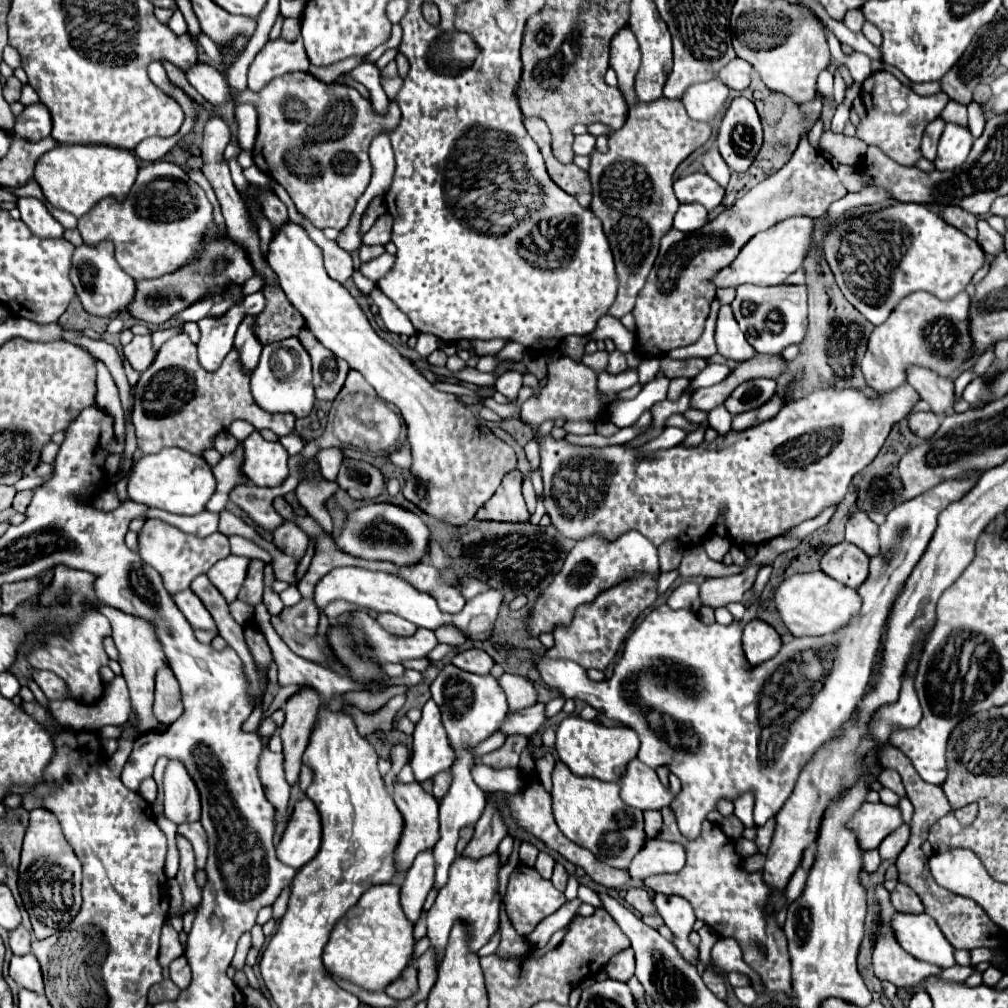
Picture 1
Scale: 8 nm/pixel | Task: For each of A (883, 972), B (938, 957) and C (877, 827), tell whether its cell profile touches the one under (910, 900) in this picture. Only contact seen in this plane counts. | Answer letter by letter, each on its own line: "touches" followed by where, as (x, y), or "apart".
A: touches (891, 902)
B: touches (909, 912)
C: apart

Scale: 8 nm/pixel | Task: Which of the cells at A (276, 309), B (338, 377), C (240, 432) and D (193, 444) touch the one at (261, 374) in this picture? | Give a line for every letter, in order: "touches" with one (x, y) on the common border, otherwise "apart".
A: touches (280, 339)
B: touches (305, 349)
C: apart
D: touches (262, 407)

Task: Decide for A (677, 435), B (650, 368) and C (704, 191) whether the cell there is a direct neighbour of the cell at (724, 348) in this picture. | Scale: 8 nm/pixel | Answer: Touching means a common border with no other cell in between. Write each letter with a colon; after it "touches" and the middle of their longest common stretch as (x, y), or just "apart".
A: apart
B: apart
C: apart

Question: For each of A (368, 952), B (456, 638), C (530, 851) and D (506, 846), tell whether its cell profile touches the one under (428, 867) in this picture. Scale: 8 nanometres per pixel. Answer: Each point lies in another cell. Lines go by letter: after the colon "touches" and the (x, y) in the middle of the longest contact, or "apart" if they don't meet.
A: touches (402, 907)
B: apart
C: apart
D: apart

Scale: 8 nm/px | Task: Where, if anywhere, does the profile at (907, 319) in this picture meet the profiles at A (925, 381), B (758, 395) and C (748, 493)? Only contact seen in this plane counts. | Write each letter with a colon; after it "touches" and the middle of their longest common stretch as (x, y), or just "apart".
A: touches (923, 366)
B: apart
C: touches (890, 390)

